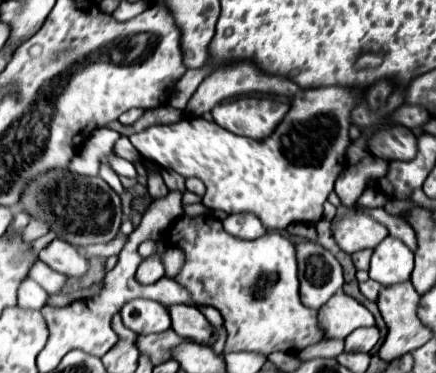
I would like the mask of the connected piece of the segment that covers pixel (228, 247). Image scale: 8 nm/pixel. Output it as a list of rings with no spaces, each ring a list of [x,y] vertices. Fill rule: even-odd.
[[[197,216],[197,218],[179,218],[175,226],[167,232],[167,242],[185,250],[187,260],[183,270],[177,274],[177,282],[187,286],[195,298],[195,306],[213,306],[221,312],[227,330],[227,352],[261,352],[271,354],[275,350],[297,354],[309,344],[323,340],[323,332],[317,326],[317,310],[305,308],[299,300],[299,280],[297,280],[297,254],[295,244],[277,232],[269,232],[257,240],[241,240],[223,230],[221,220],[215,216]]]

